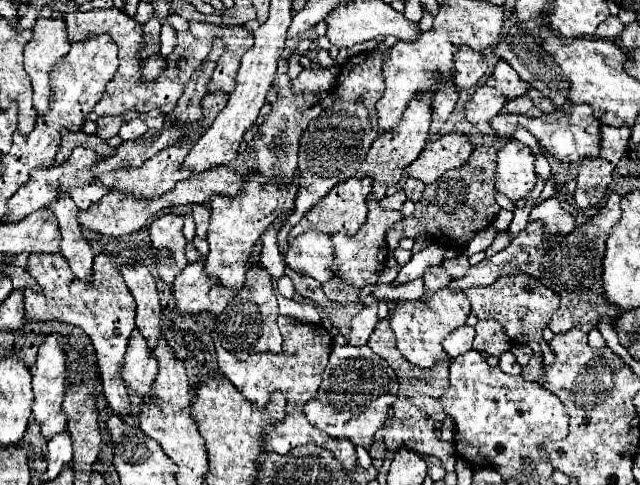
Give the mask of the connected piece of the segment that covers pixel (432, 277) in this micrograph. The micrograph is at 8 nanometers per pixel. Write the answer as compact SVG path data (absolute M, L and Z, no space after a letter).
M442 266L428 268L422 278L424 278L424 284L426 284L424 298L432 296L439 288L445 288L445 282L452 281L452 278L447 275Z

